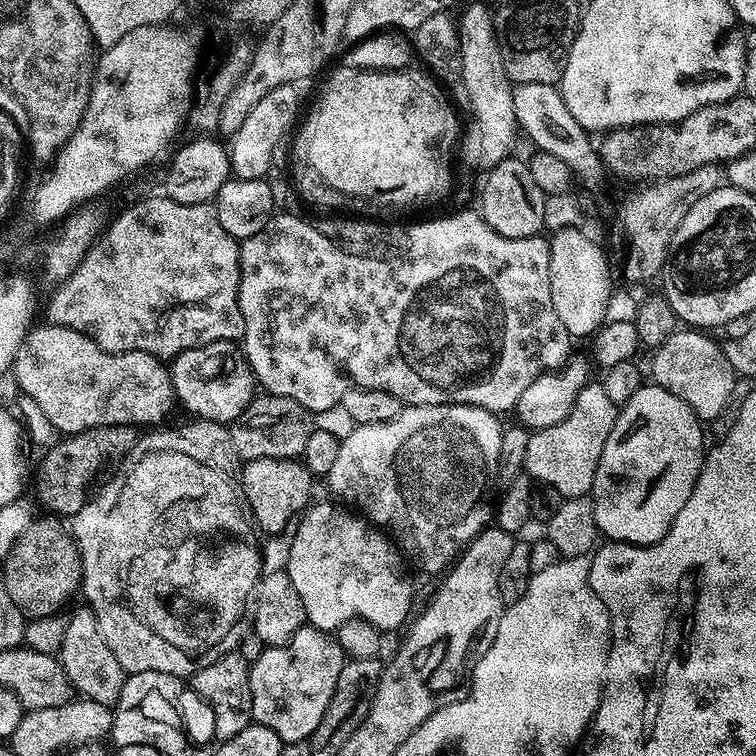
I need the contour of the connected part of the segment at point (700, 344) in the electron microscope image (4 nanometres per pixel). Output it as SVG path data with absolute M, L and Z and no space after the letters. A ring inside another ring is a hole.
M677 330L662 346L655 349L652 380L670 390L674 398L682 398L701 421L710 422L722 414L722 406L734 399L738 374L726 358L723 347L711 340L711 335L700 330ZM688 331L688 332L684 332Z

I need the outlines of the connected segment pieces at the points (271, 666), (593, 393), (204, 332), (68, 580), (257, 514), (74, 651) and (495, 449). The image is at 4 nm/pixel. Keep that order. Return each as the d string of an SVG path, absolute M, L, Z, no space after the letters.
M311 626L299 628L284 644L265 647L262 658L250 666L253 721L270 726L270 730L274 730L274 734L278 734L285 745L292 746L299 740L300 743L307 741L314 730L318 730L318 722L322 722L322 714L326 714L326 706L330 706L330 698L334 698L334 686L338 686L338 674L342 674L345 659L335 635Z
M603 383L585 384L576 398L570 414L556 426L533 431L528 438L523 471L533 481L549 484L564 498L587 497L592 491L594 474L598 470L598 458L602 458L602 446L614 430L618 405L610 402Z
M157 194L140 200L129 206L125 212L116 216L112 225L101 231L98 239L82 258L75 272L59 285L60 288L48 300L47 323L66 326L70 330L78 330L86 334L96 345L107 352L148 352L161 358L175 358L191 348L201 348L210 342L230 340L240 342L244 339L244 315L238 306L238 286L240 285L240 246L233 236L222 230L222 222L218 222L218 214L211 203L183 204L174 202L168 196Z
M33 519L2 561L6 594L10 594L10 602L14 602L14 606L18 606L18 610L28 618L63 613L72 595L81 591L84 579L80 551L71 531L65 525L63 528L59 519L48 519L52 520Z
M254 458L242 468L244 496L252 510L252 516L259 531L280 532L291 525L309 507L314 477L299 459Z
M81 606L76 613L68 616L66 635L60 647L58 659L66 678L83 699L102 702L109 706L114 706L118 702L126 673L124 667L118 662L118 658L114 658L114 650L106 646L106 638L102 638L98 618L92 613L91 608Z
M469 404L401 407L400 413L390 418L390 422L358 424L345 440L341 440L338 458L326 484L332 487L334 495L341 496L336 498L345 505L356 504L355 511L387 533L411 563L413 560L424 572L443 573L459 557L466 540L460 527L475 510L488 476L490 480L490 470L499 465L502 424L496 420L499 420L497 413Z

